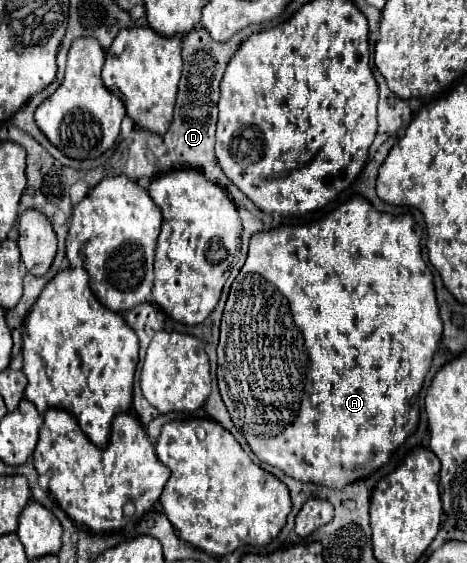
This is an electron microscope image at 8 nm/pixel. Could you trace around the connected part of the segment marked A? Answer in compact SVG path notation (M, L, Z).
M362 196L348 200L346 204L336 208L330 216L316 220L312 224L294 226L294 228L280 226L268 232L256 232L250 238L246 264L242 266L242 270L238 272L232 284L222 314L216 378L218 378L222 400L232 416L234 426L242 432L248 446L262 462L284 470L290 478L296 478L300 482L322 484L328 488L344 488L346 484L360 480L372 474L374 470L378 470L380 466L384 466L390 454L410 434L414 434L420 416L418 396L442 336L442 320L438 314L432 272L422 260L420 238L422 238L422 228L416 224L416 220L410 214L392 216L392 214L378 212Z

